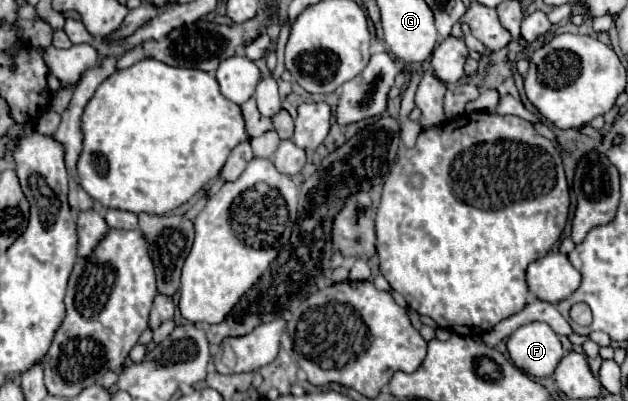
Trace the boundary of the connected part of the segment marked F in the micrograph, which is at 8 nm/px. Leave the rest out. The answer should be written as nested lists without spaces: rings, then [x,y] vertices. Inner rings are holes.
[[[544,322],[520,326],[508,338],[506,348],[514,366],[528,376],[550,376],[564,354],[560,336]]]

